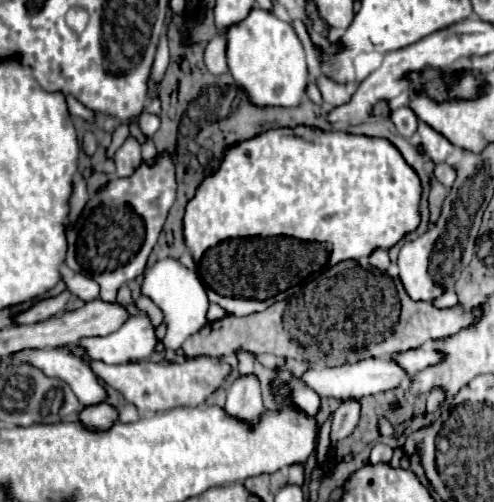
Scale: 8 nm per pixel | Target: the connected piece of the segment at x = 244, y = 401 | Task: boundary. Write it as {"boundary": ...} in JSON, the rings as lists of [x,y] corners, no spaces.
{"boundary":[[[250,373],[250,375],[240,375],[228,389],[226,389],[226,413],[240,419],[248,421],[254,425],[258,421],[258,415],[262,413],[262,393],[260,393],[260,379]]]}

